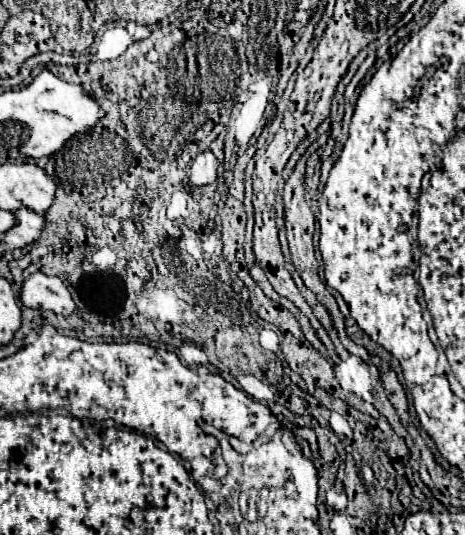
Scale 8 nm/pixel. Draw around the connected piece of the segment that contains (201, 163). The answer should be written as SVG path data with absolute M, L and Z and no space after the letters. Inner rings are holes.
M211 150L201 152L191 162L191 182L197 186L211 184L217 178L217 168L219 168L219 160L213 156L213 152Z

